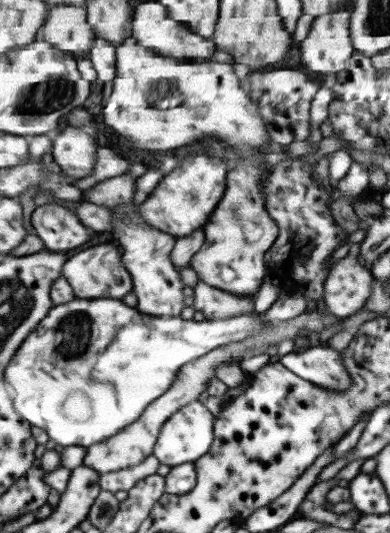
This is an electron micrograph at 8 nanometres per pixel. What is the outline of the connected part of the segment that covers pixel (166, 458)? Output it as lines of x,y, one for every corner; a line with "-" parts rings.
200,399
186,405
180,412
176,412
165,423
158,438
154,455
161,464
170,465
172,468
188,463
195,463
206,456
213,448
216,439
215,424
217,418

